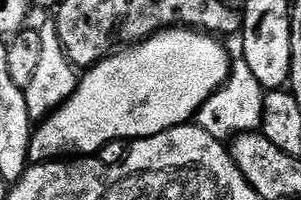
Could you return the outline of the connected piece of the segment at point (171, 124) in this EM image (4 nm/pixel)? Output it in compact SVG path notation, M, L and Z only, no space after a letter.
M166 28L159 34L152 34L150 38L143 42L136 43L120 52L114 52L95 66L88 67L87 72L80 75L77 83L77 90L65 103L50 114L44 122L34 129L33 139L29 142L30 163L52 162L62 156L96 156L103 147L112 142L124 142L126 140L136 140L139 138L150 138L156 134L167 132L176 126L184 126L196 115L198 108L213 95L220 86L229 78L229 68L231 57L225 51L224 41L218 40L214 35L204 33L200 30L190 30L188 28Z

